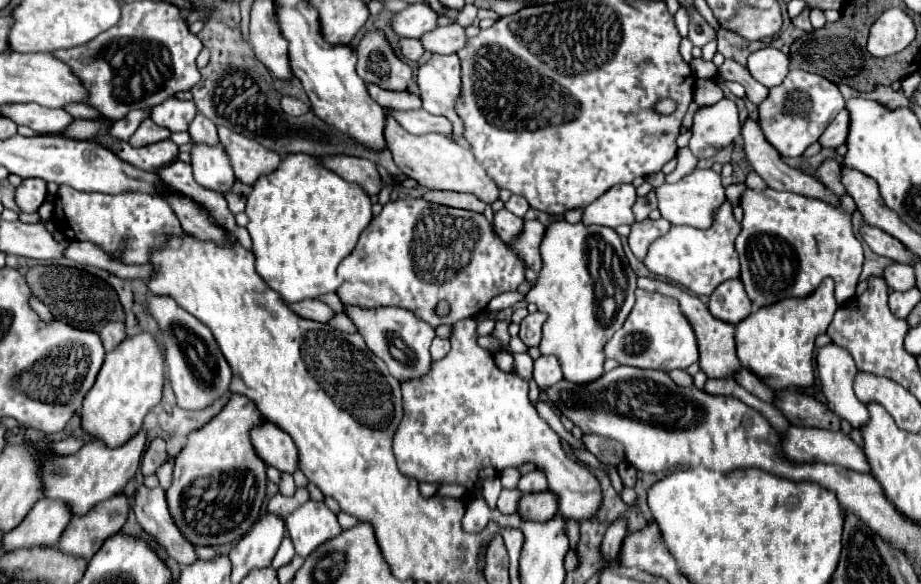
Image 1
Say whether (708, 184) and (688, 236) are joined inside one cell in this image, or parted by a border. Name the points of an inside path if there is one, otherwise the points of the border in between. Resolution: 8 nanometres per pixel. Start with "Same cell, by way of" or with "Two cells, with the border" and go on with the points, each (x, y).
Two cells, with the border (672, 226), (689, 226), (702, 230), (709, 229), (713, 224), (713, 215), (726, 200)

